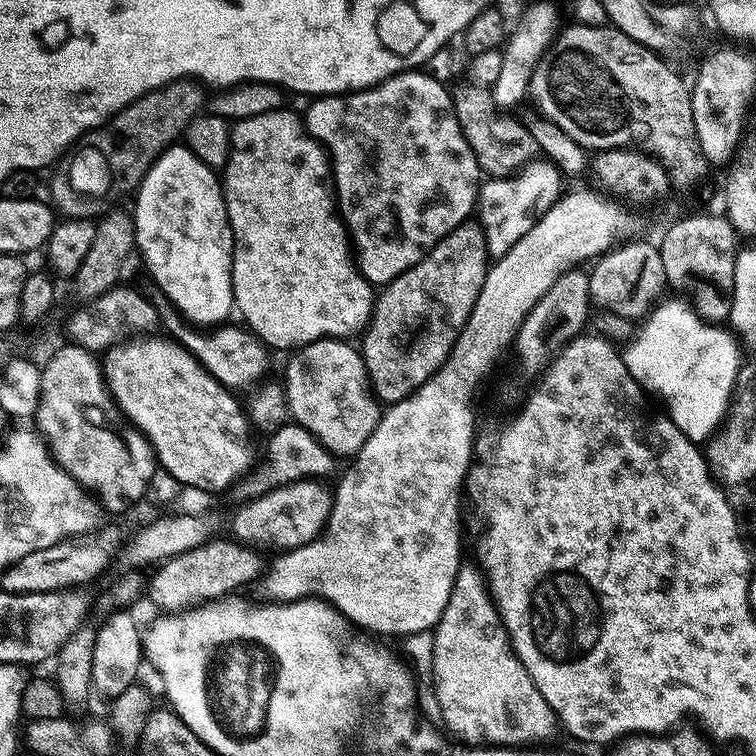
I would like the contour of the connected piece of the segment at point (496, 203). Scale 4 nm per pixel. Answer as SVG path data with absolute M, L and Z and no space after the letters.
M535 158L513 175L500 179L488 178L481 183L478 189L478 223L484 230L489 257L505 256L510 246L514 246L514 242L518 242L518 238L522 238L526 230L530 230L530 226L534 226L534 222L538 222L538 218L546 214L546 210L550 210L550 206L554 206L554 202L562 195L560 180L562 181L562 173L557 165L547 158Z

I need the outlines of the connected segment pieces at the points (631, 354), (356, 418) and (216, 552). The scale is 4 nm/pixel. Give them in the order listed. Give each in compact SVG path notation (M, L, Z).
M665 299L648 314L639 325L641 328L636 341L628 349L623 349L622 355L626 370L630 370L634 382L638 382L645 393L653 397L661 396L666 414L672 419L674 426L678 426L678 430L682 430L682 434L686 434L686 438L693 444L700 446L711 440L724 422L728 406L732 402L736 380L740 377L742 350L735 335L727 327L701 320L687 299L675 299Z
M340 338L315 340L312 344L307 344L293 355L296 357L288 364L288 377L282 380L288 398L289 417L312 435L320 432L320 436L324 436L323 442L320 443L322 447L332 444L328 451L340 458L348 458L348 448L359 452L356 444L364 444L366 438L370 438L382 415L381 405L368 383L363 355L357 349L355 352L348 344L351 343Z
M213 538L205 539L203 544L197 548L186 550L177 556L171 556L169 560L163 561L155 569L156 572L152 576L152 582L147 585L146 592L149 596L152 595L154 603L160 607L160 610L183 610L194 606L199 602L206 600L216 600L221 596L233 593L235 590L240 590L243 584L248 584L251 580L259 581L262 573L266 568L266 560L259 556L259 551L249 550L242 546L241 541L236 538L227 538L228 540L212 540Z

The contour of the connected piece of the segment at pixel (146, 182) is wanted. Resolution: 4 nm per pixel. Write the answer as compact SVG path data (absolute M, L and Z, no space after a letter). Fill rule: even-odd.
M177 142L168 148L152 163L152 169L145 174L140 182L140 187L135 189L136 196L136 212L134 211L134 219L136 222L136 248L138 256L144 259L144 264L148 267L147 275L152 283L156 284L166 294L166 298L170 298L170 302L179 310L181 316L187 323L193 326L220 326L225 323L224 320L228 315L233 315L234 301L232 298L232 227L230 226L230 218L226 210L226 202L224 201L224 189L222 180L213 169L209 168L193 154L183 143Z

